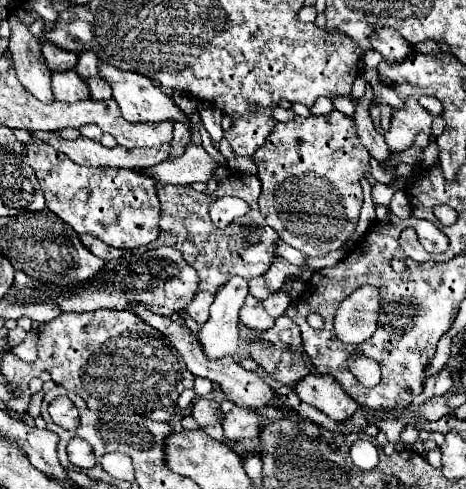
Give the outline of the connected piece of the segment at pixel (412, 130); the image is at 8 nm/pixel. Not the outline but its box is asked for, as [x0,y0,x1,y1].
[385,100,435,152]

